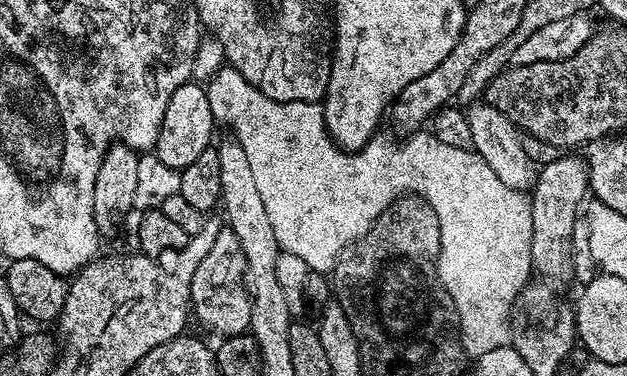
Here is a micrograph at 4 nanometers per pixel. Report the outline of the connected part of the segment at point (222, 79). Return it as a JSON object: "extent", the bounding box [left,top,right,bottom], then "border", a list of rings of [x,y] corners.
{"extent":[207,66,532,357],"border":[[[231,66],[220,67],[216,75],[208,80],[207,90],[211,101],[211,113],[218,124],[233,130],[232,138],[247,153],[247,161],[251,164],[251,173],[259,192],[259,198],[263,201],[263,209],[267,209],[267,218],[271,221],[271,229],[275,229],[275,241],[281,251],[295,253],[295,257],[307,261],[310,272],[332,272],[337,264],[337,259],[344,253],[346,247],[350,247],[357,239],[363,238],[371,229],[375,218],[373,211],[373,195],[381,195],[382,204],[388,205],[394,199],[410,193],[419,195],[429,202],[429,208],[437,214],[437,224],[441,230],[441,252],[437,258],[437,273],[441,277],[441,284],[447,289],[447,293],[455,301],[457,316],[461,322],[461,343],[465,347],[465,354],[476,357],[483,353],[491,353],[491,349],[499,349],[506,346],[511,339],[511,320],[517,302],[517,294],[525,288],[525,284],[531,279],[531,237],[532,237],[532,213],[530,204],[523,201],[514,187],[505,187],[503,181],[495,177],[495,169],[483,161],[483,157],[468,147],[456,147],[455,145],[443,145],[428,130],[418,129],[408,136],[406,143],[397,144],[395,140],[388,139],[384,133],[378,133],[369,140],[369,143],[359,151],[343,151],[337,146],[337,140],[329,135],[329,124],[325,122],[325,108],[320,102],[308,103],[307,101],[287,101],[280,103],[271,97],[267,97],[255,85],[251,85]]]}

